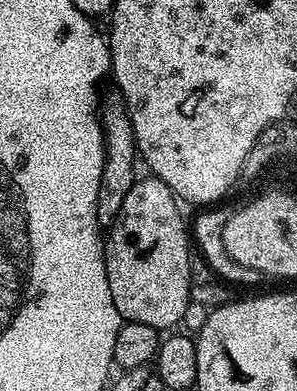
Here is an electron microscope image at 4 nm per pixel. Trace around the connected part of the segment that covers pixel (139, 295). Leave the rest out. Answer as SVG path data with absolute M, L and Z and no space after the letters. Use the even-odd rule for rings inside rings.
M152 176L138 177L131 192L123 199L123 208L119 208L119 216L112 226L108 227L105 243L105 267L107 268L107 284L111 288L111 300L115 300L115 308L119 308L122 319L126 322L151 324L158 328L176 327L181 321L189 300L189 246L191 250L191 234L187 222L181 219L182 207L179 199L163 180Z

